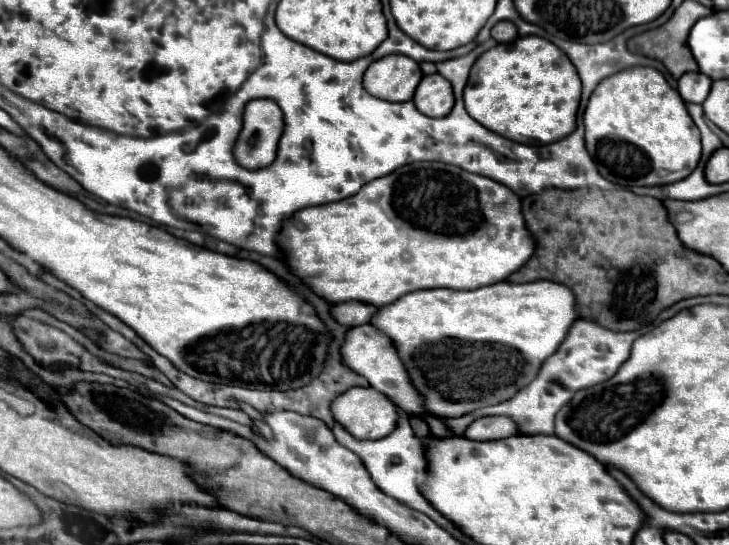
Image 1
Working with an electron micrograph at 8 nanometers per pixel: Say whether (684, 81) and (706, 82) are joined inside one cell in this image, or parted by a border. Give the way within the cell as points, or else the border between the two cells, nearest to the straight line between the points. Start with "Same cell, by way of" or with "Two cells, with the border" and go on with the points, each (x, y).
Same cell, by way of (691, 97)

